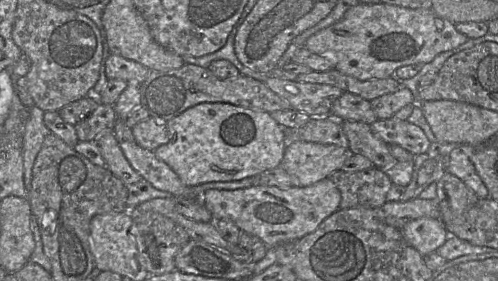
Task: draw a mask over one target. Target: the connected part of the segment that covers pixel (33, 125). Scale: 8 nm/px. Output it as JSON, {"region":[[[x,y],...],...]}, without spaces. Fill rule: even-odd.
{"region":[[[36,106],[27,110],[27,119],[24,127],[23,162],[24,184],[29,195],[32,182],[32,170],[35,159],[40,152],[45,138],[52,133],[44,124],[45,111]]]}

